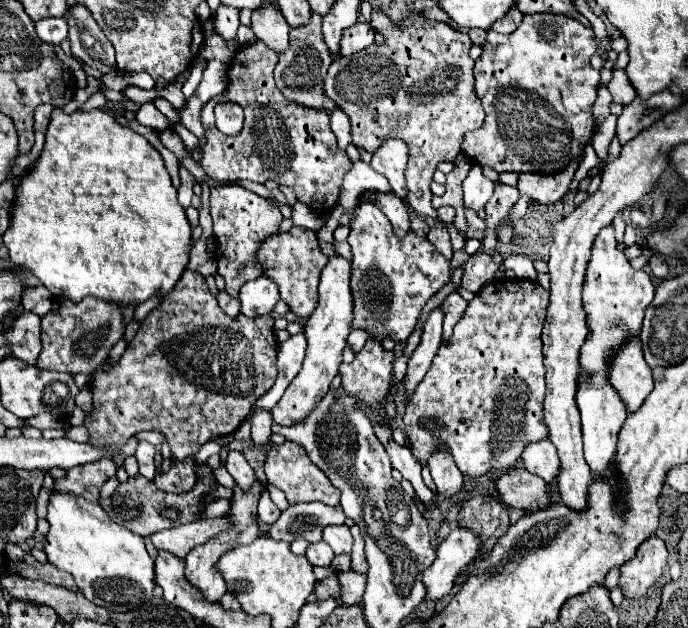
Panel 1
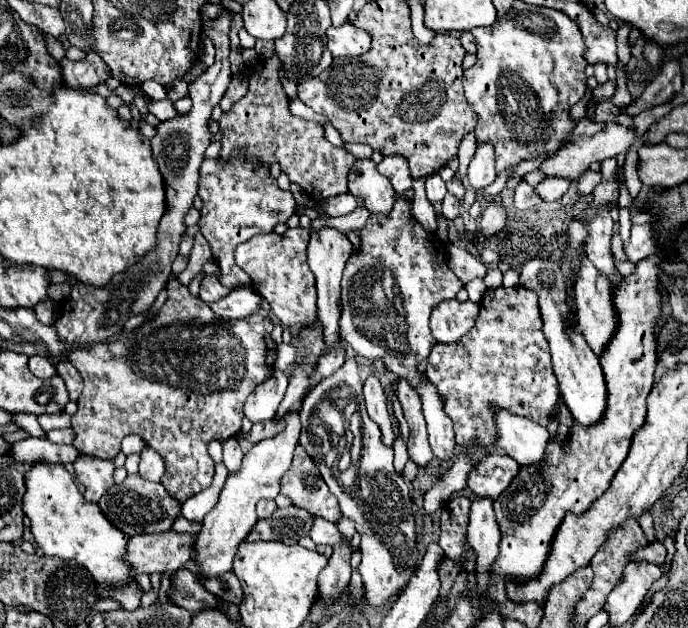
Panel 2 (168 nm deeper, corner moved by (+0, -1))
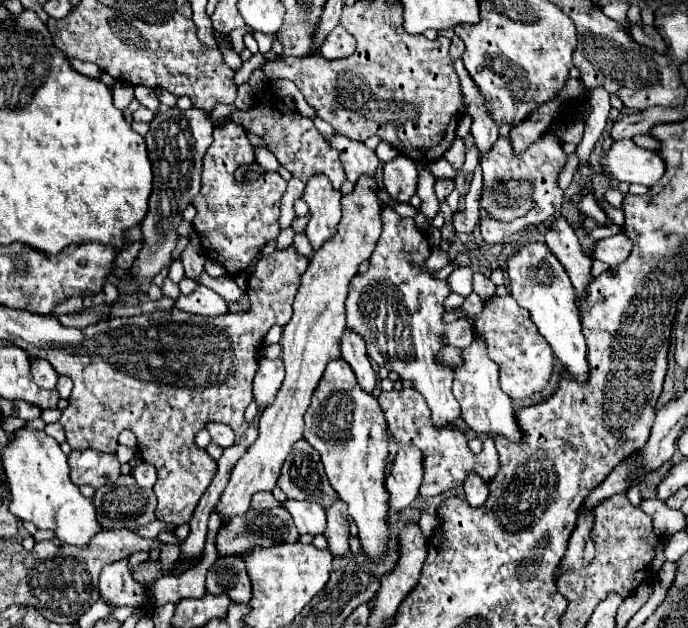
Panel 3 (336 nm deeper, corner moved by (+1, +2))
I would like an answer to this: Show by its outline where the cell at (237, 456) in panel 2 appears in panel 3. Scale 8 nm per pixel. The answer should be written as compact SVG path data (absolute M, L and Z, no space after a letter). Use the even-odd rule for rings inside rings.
M210 422L210 426L206 426L206 430L210 432L212 440L222 446L222 448L228 448L234 444L234 432L230 430L230 426L222 426L222 424L216 424L216 422Z

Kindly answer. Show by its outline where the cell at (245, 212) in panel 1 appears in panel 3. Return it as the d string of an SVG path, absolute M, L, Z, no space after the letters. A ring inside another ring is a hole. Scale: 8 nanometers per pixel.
M224 122L214 130L214 142L204 156L202 188L192 202L198 210L192 224L200 238L204 256L220 262L232 276L248 270L260 250L280 234L278 218L280 200L286 192L286 180L282 180L278 172L264 170L254 174L248 182L238 182L234 172L252 164L256 164L254 146L250 144L246 130L236 122Z

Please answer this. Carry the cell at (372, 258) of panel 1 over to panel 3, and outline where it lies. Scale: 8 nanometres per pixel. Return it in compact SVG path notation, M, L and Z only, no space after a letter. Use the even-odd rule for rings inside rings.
M386 206L382 208L382 234L380 240L370 256L370 268L364 274L356 274L350 280L350 290L346 298L346 322L348 328L356 334L360 334L366 342L368 358L370 362L380 368L388 368L390 372L398 372L400 380L412 380L414 388L424 396L430 412L432 412L432 422L438 428L454 426L454 422L460 418L460 406L458 400L452 394L452 370L446 370L444 366L438 366L436 356L442 344L454 344L458 348L466 348L474 340L472 324L466 320L458 320L454 324L446 324L442 320L444 312L444 300L450 294L450 284L448 280L434 278L432 270L422 270L418 260L428 260L430 258L430 242L426 238L428 234L420 230L412 218L402 218L394 208Z

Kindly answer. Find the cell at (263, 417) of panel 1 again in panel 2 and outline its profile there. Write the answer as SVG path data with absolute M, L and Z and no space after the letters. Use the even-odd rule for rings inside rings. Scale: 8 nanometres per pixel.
M275 369L273 375L269 377L269 381L259 383L259 387L255 387L255 391L247 397L245 417L251 419L253 423L273 419L283 395L285 395L285 389L287 389L287 375L279 369Z

